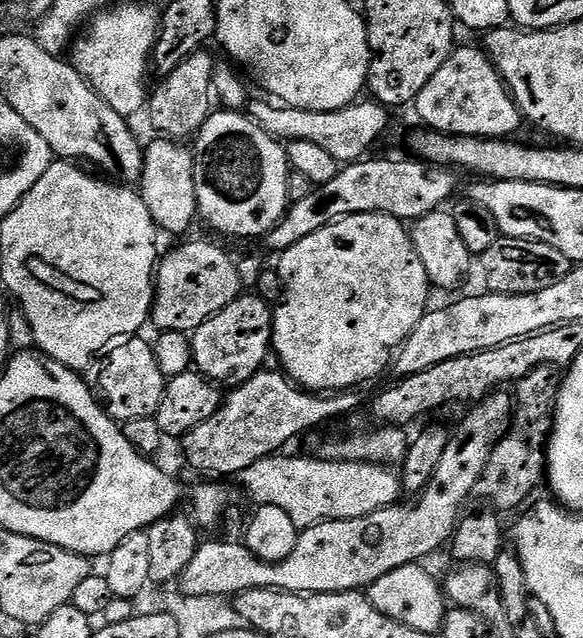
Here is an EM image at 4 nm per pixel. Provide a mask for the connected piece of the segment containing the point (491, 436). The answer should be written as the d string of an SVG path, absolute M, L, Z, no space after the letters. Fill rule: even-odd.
M504 390L493 391L492 395L487 396L484 400L479 401L475 406L469 407L468 412L460 420L460 425L455 429L451 429L448 445L446 450L442 454L442 462L438 462L438 470L434 470L434 474L430 478L428 485L418 493L415 497L416 500L413 504L404 504L405 502L397 503L390 508L383 508L378 510L374 514L366 514L362 518L346 518L345 520L327 520L321 524L315 524L309 528L303 529L298 538L298 546L294 546L294 550L290 554L290 558L286 558L282 562L277 564L271 564L270 562L262 562L248 547L242 542L236 542L231 544L228 540L212 540L209 542L201 543L200 549L194 554L194 558L190 558L190 566L186 566L186 570L182 570L180 579L178 581L178 591L182 595L218 595L222 597L231 598L237 596L242 590L254 590L255 588L276 588L280 592L299 592L301 594L307 594L313 596L314 594L330 594L331 592L358 592L361 590L367 590L372 587L374 582L378 582L378 578L382 578L382 574L390 574L390 570L398 570L402 566L407 564L415 564L417 562L424 562L427 556L432 556L440 547L447 545L453 537L453 533L456 530L457 524L462 519L462 513L465 511L464 503L468 500L468 495L473 495L476 492L476 484L482 478L482 470L486 470L486 462L490 462L490 454L494 450L496 443L500 441L508 433L508 426L512 423L512 410L514 407L514 400L511 395L508 396Z

